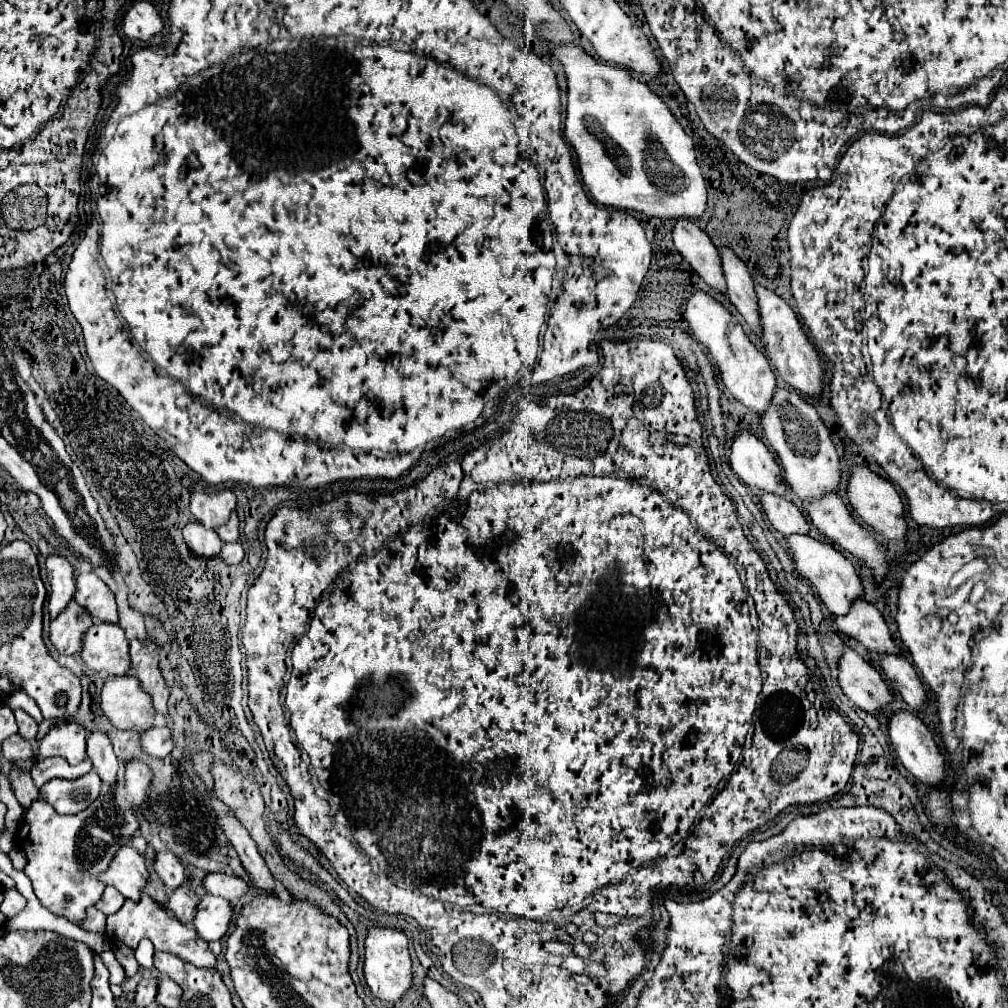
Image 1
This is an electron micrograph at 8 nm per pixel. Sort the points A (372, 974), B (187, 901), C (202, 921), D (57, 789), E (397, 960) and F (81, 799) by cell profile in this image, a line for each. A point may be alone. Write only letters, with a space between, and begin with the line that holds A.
A E
B
C
D F

